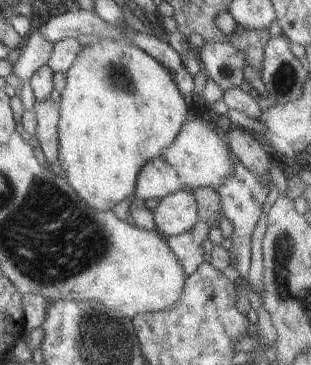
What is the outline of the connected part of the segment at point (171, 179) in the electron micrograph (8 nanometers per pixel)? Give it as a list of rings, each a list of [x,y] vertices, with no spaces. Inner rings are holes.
[[[159,157],[146,162],[139,170],[134,182],[133,196],[141,200],[163,198],[178,191],[184,181]]]

